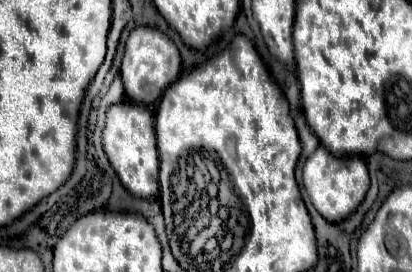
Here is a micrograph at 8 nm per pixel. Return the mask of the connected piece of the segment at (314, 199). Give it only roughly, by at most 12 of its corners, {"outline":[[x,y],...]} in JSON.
{"outline":[[319,146],[303,186],[325,220],[341,222],[369,190],[359,156]]}

